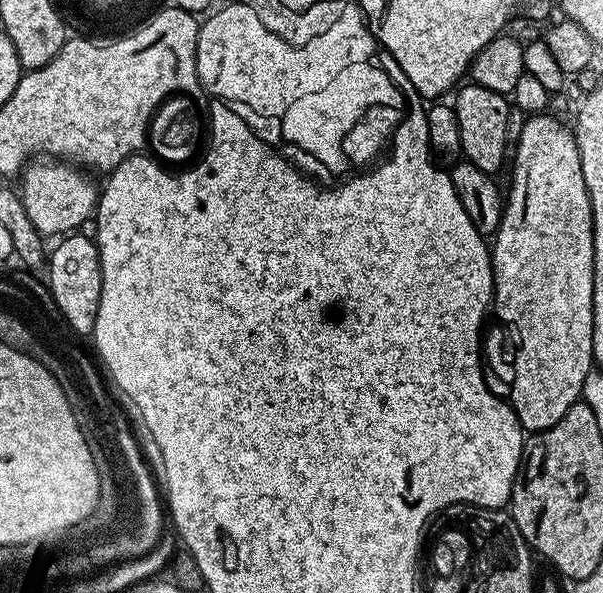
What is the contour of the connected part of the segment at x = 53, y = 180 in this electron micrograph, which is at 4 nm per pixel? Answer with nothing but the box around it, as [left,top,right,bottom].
[18,160,98,236]

